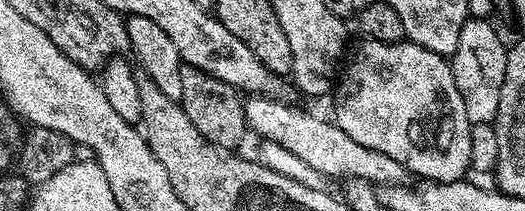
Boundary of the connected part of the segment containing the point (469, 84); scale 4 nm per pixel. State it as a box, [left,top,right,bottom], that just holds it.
[449,17,507,125]

